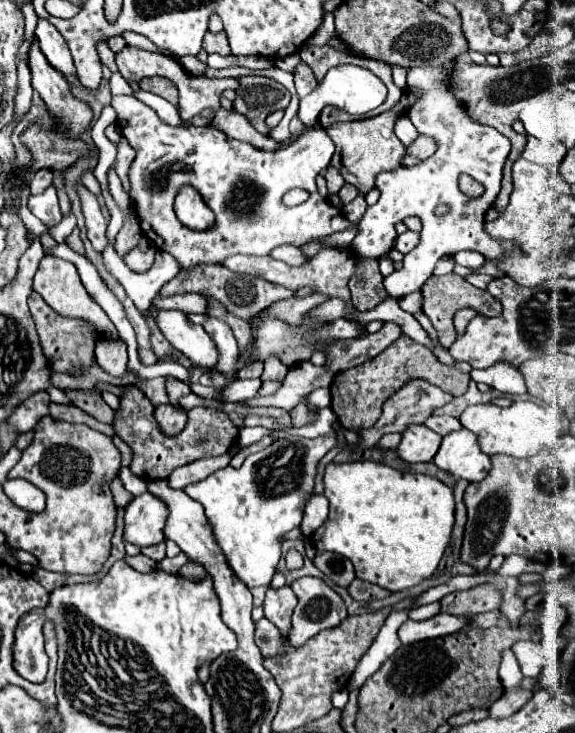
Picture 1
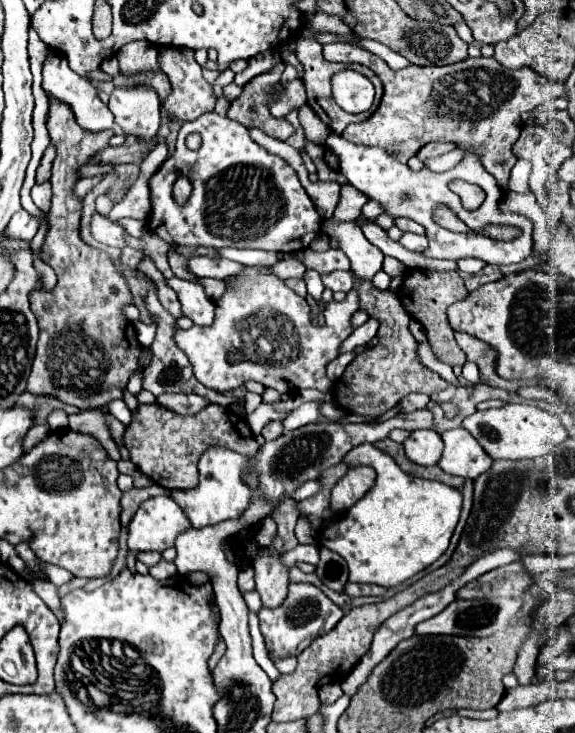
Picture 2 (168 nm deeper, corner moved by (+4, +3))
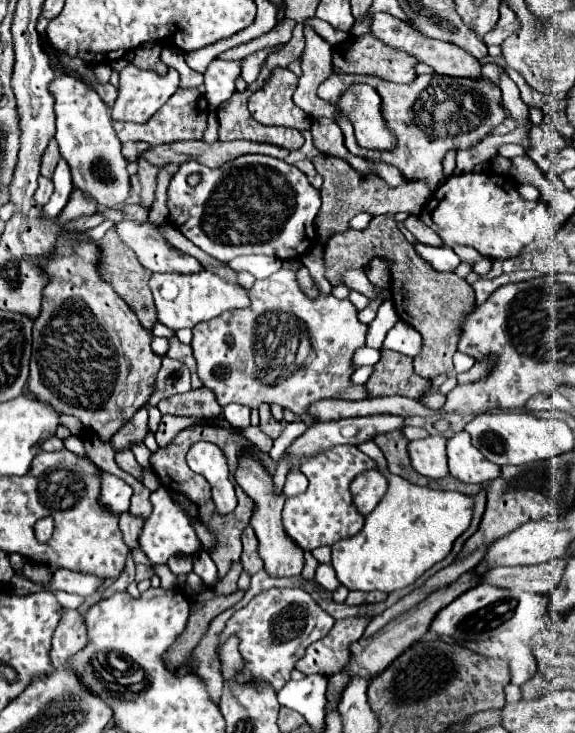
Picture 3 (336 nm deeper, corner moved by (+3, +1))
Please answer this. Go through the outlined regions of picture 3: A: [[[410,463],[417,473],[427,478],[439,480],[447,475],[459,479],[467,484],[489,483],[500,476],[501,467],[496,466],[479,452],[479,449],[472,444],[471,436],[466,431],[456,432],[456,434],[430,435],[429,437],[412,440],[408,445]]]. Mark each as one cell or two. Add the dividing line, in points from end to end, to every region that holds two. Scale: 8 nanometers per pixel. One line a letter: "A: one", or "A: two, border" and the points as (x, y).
A: two, border (448, 436), (445, 452), (450, 474)

